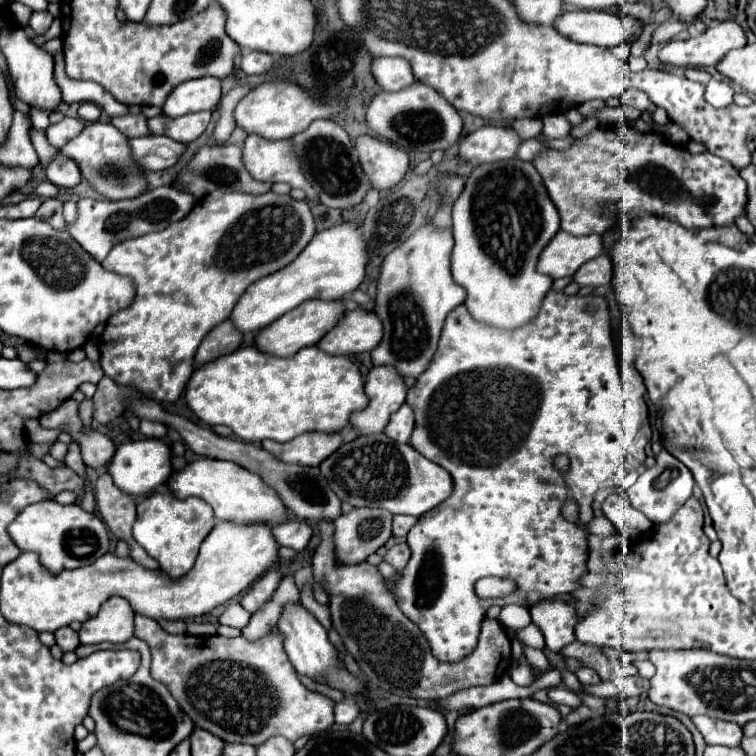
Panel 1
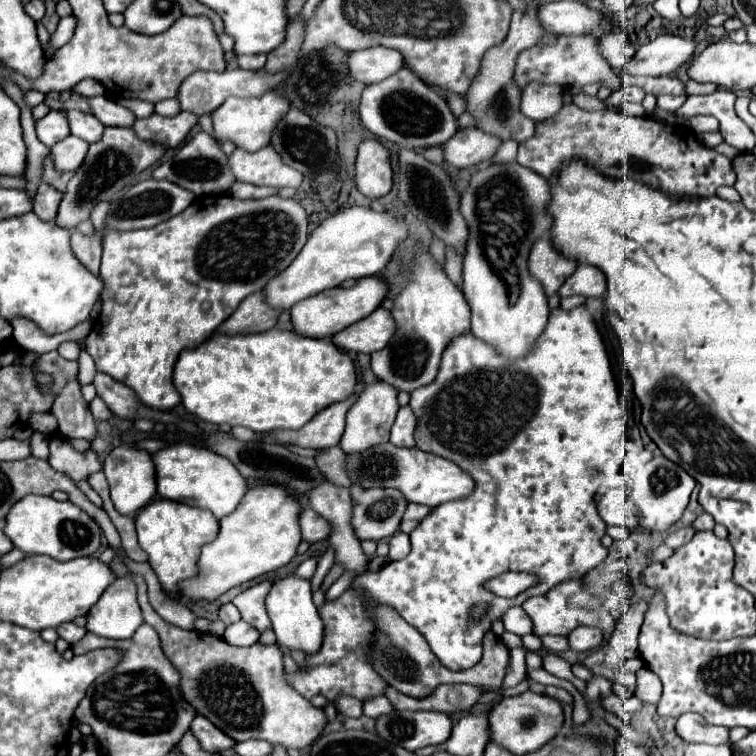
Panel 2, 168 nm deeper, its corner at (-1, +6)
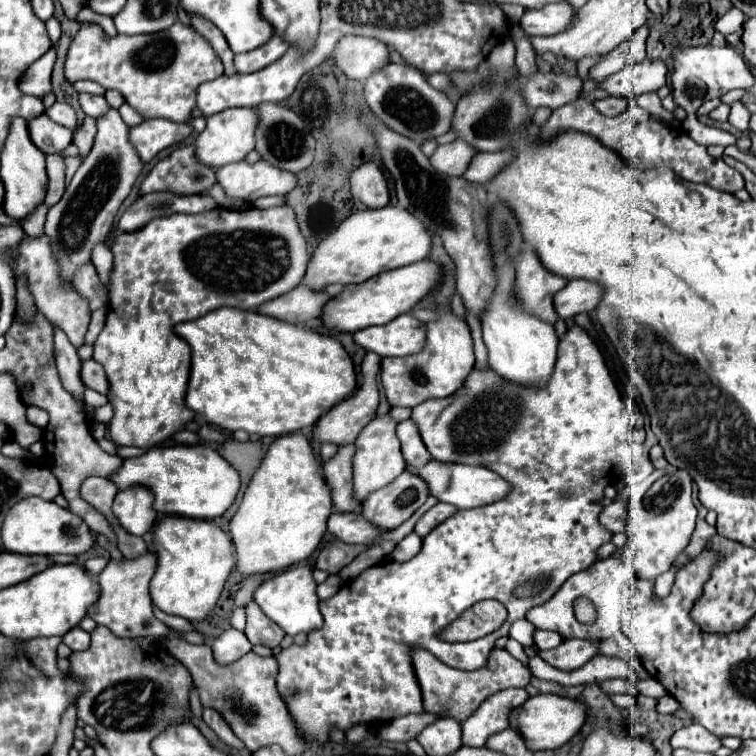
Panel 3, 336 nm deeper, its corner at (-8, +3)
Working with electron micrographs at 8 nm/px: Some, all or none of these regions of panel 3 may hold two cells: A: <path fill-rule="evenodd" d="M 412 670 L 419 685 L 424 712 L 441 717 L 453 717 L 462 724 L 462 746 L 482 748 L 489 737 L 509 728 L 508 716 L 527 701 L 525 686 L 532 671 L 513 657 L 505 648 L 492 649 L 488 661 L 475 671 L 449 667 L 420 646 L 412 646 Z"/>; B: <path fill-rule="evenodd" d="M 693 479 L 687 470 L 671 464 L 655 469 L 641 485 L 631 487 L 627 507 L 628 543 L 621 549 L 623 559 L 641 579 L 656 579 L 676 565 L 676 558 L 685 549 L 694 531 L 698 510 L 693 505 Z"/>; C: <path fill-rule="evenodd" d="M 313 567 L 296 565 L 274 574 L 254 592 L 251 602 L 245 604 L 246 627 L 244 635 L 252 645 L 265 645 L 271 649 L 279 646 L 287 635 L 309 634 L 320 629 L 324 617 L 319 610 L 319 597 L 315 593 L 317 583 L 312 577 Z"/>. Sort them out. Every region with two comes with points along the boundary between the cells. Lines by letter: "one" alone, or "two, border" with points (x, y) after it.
A: two, border (524, 688), (507, 687), (494, 692), (461, 723)
B: one
C: two, border (251, 600), (269, 617), (285, 634)

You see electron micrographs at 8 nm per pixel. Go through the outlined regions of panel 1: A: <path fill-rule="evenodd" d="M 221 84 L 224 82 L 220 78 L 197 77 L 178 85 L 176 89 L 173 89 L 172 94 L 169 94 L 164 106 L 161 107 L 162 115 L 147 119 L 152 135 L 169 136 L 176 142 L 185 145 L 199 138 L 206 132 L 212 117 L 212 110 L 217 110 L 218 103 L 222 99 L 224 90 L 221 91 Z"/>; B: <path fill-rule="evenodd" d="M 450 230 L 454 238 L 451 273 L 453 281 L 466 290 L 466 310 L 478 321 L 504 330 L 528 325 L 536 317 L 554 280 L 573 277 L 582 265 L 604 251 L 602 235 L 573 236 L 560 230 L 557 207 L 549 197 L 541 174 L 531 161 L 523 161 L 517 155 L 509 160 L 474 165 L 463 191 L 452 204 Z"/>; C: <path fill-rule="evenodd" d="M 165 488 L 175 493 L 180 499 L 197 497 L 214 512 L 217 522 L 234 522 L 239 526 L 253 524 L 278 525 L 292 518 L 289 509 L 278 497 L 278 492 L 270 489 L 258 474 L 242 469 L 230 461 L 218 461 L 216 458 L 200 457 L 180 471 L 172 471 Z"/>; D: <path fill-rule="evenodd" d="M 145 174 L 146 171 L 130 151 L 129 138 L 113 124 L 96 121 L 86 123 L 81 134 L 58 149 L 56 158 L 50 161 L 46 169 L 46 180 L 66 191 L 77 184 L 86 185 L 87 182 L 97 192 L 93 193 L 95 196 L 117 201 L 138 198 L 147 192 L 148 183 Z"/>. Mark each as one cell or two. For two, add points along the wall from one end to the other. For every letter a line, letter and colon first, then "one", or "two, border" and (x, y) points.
A: two, border (211, 111), (193, 111), (178, 117), (162, 115)
B: two, border (559, 229), (540, 251), (536, 266), (543, 273), (554, 279)
C: one
D: two, border (58, 153), (60, 152), (69, 157), (76, 164), (83, 183)

